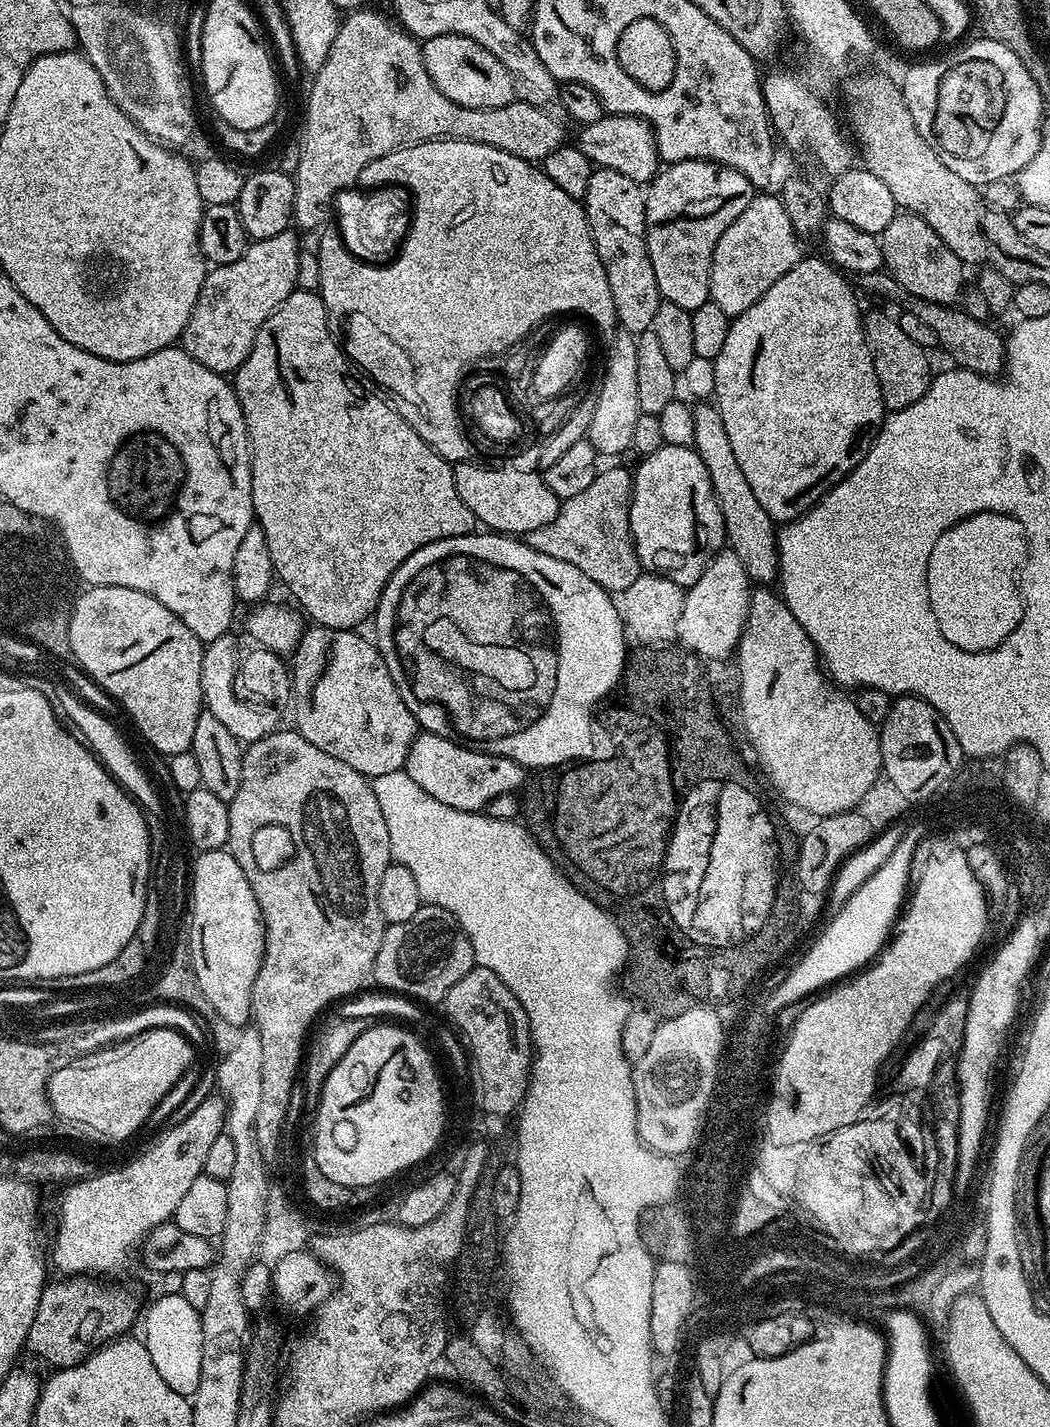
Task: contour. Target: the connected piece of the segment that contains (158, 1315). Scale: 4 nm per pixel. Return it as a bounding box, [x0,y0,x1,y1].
[142,1294,203,1398]

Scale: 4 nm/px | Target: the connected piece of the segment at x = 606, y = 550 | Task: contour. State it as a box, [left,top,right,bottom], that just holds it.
[523,468,642,594]

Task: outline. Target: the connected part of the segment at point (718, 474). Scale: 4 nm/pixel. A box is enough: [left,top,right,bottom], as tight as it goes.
[692,402,779,584]

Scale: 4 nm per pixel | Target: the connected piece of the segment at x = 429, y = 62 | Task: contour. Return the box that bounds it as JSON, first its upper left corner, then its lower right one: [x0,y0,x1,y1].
[422,33,515,108]

